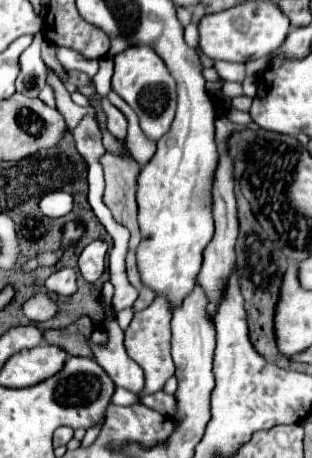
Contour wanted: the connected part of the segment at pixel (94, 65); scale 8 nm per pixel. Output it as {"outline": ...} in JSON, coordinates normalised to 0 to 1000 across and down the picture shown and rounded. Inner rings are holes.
{"outline":[[[208,103],[186,105],[183,131],[212,155],[250,153],[276,159],[288,170],[298,170],[317,151],[314,131],[276,129],[237,109]]]}

